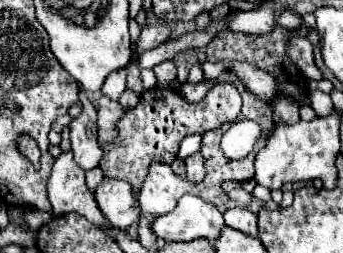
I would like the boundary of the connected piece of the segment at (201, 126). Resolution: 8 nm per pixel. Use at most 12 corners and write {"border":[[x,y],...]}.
{"border":[[218,83],[200,103],[154,87],[102,145],[106,179],[132,185],[180,141],[238,119],[240,93]]}

